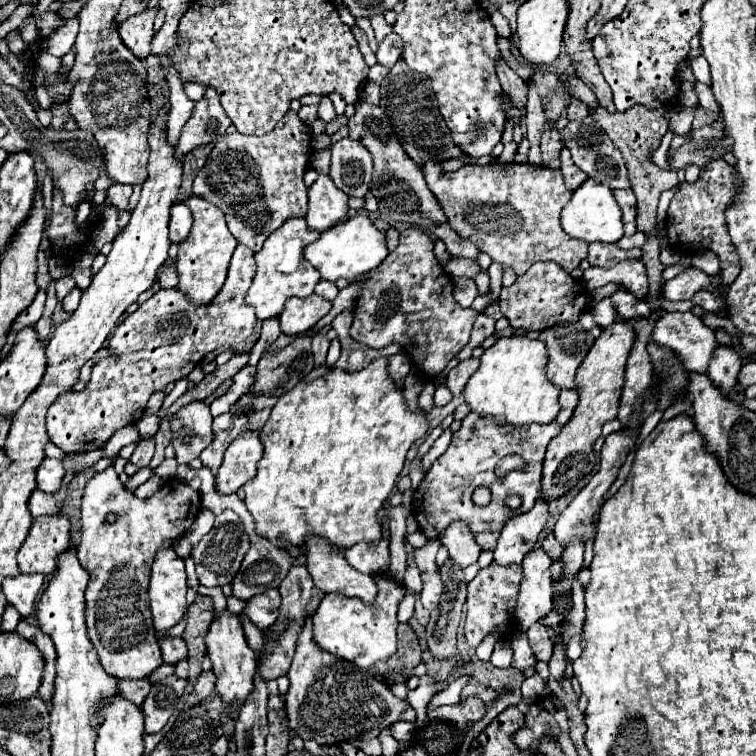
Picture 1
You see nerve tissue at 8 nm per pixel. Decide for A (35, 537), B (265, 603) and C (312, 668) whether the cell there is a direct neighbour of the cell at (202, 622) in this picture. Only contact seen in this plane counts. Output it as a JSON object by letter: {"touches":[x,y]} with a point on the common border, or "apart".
{"A":"apart","B":"apart","C":"apart"}

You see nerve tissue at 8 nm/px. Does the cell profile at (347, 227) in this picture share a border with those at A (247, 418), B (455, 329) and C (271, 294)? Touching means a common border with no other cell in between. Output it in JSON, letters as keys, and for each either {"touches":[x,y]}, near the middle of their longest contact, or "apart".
{"A":"apart","B":{"touches":[379,265]},"C":{"touches":[308,260]}}

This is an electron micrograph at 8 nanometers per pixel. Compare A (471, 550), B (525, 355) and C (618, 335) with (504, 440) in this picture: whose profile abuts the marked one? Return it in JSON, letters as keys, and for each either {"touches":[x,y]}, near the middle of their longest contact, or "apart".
{"A":{"touches":[468,529]},"B":{"touches":[509,424]},"C":{"touches":[544,460]}}

